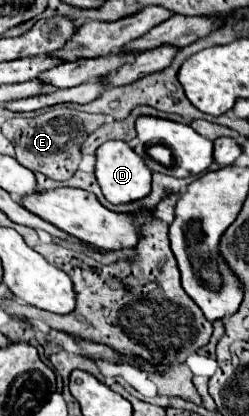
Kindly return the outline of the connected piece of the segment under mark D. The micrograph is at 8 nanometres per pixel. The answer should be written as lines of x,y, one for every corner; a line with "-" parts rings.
111,140
111,142
105,142
97,148
95,176
97,176
97,182
103,190
103,196
115,206
129,204
129,202
141,200
151,194
151,170
147,168
143,158
139,158
139,154
135,154
135,150
127,142

